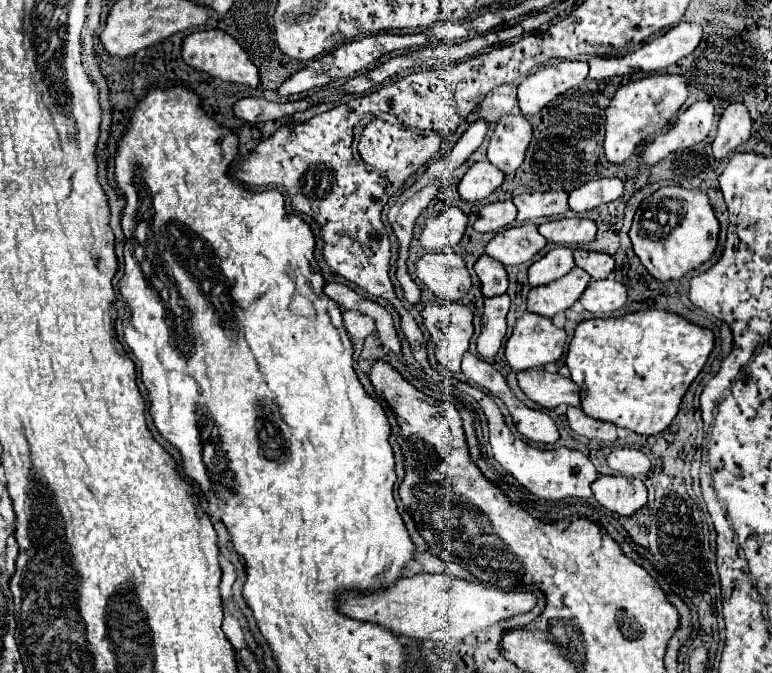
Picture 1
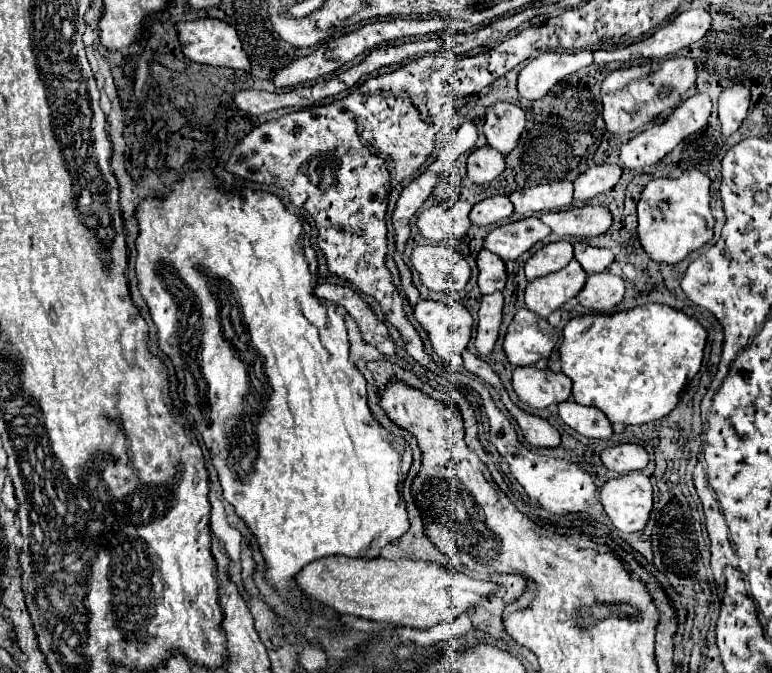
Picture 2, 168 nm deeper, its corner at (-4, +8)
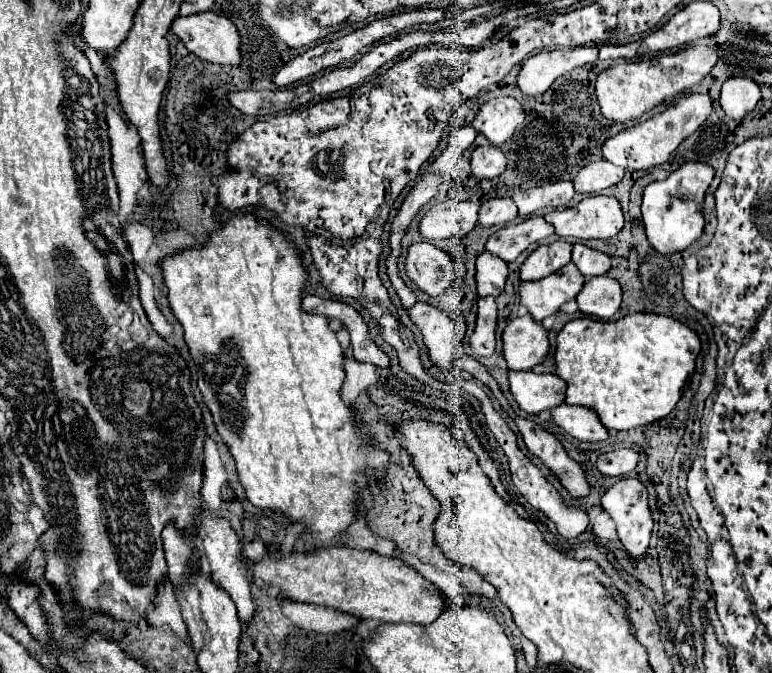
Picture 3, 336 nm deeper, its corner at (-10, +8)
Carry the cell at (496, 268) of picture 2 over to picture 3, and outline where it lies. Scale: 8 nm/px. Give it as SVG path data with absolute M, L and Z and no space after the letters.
M483 252L477 258L475 280L477 280L477 296L499 296L507 280L507 264L501 258Z

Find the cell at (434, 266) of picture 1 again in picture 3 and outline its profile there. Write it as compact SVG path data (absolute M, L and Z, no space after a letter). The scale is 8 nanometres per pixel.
M429 242L411 244L405 258L405 272L429 296L443 294L451 282L454 273L459 280L466 274L466 266L462 259L451 262L451 256L443 250L435 248Z

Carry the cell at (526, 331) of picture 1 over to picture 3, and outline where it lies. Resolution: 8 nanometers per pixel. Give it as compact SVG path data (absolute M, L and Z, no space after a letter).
M529 314L511 320L503 330L503 356L509 370L531 370L549 352L547 330Z

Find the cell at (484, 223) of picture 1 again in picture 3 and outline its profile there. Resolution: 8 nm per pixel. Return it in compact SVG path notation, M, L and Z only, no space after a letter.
M493 198L481 204L479 224L481 226L499 226L513 222L517 218L517 206L511 198Z

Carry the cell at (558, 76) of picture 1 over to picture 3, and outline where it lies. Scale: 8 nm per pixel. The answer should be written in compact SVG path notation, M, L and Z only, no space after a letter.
M581 46L573 50L539 52L527 58L517 76L517 86L523 94L543 94L551 88L555 78L565 72L593 64L597 60L597 46Z

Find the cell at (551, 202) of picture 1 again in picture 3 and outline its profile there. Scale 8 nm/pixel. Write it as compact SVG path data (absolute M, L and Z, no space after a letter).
M553 182L547 186L517 192L513 200L519 208L519 216L525 218L539 208L565 208L573 196L573 182Z

